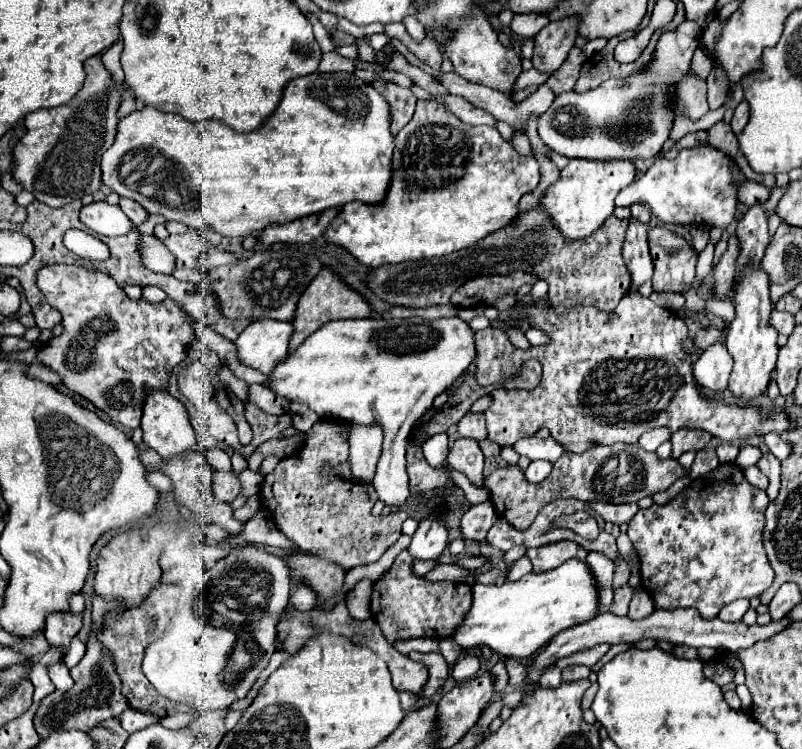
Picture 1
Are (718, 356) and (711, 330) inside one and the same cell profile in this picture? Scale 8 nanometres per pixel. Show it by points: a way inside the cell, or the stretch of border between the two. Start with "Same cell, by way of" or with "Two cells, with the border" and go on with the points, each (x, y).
Two cells, with the border (701, 352), (704, 352), (708, 347), (711, 347), (716, 343), (725, 344)

